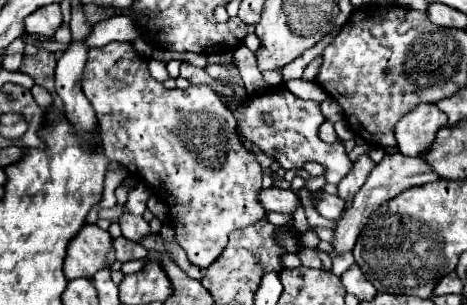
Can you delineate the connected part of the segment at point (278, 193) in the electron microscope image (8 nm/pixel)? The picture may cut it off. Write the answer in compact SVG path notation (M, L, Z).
M262 189L258 193L260 205L266 209L266 213L294 213L298 205L298 197L290 189Z

